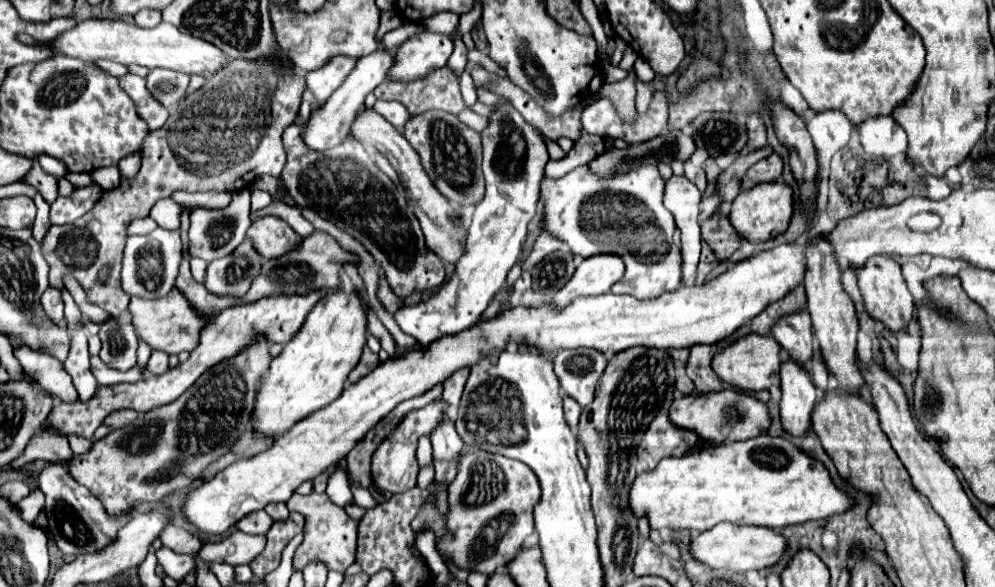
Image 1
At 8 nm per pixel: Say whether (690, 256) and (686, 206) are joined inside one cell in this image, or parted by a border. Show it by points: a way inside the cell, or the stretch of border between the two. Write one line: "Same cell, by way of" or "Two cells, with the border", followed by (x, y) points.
Same cell, by way of (691, 231)

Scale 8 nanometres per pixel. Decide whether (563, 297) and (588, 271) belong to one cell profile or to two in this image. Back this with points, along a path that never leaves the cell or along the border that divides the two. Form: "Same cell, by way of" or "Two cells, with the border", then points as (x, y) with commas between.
Same cell, by way of (575, 283)

